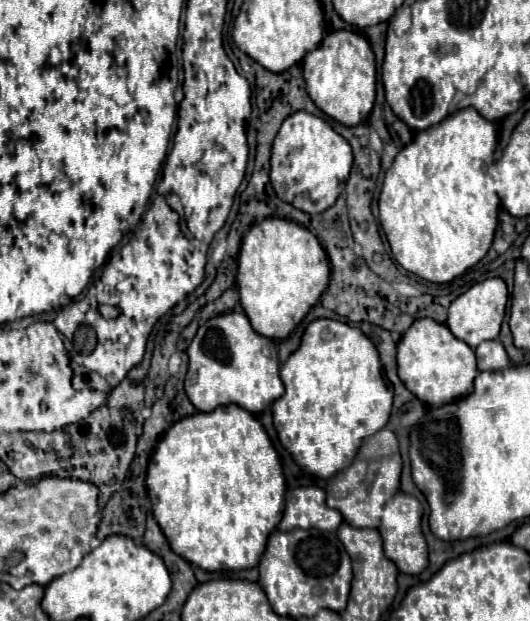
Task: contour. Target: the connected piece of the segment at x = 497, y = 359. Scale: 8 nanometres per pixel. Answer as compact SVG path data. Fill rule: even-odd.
M500 340L482 342L476 348L476 360L478 360L478 370L480 372L486 372L486 370L504 370L504 368L508 368L512 364Z

